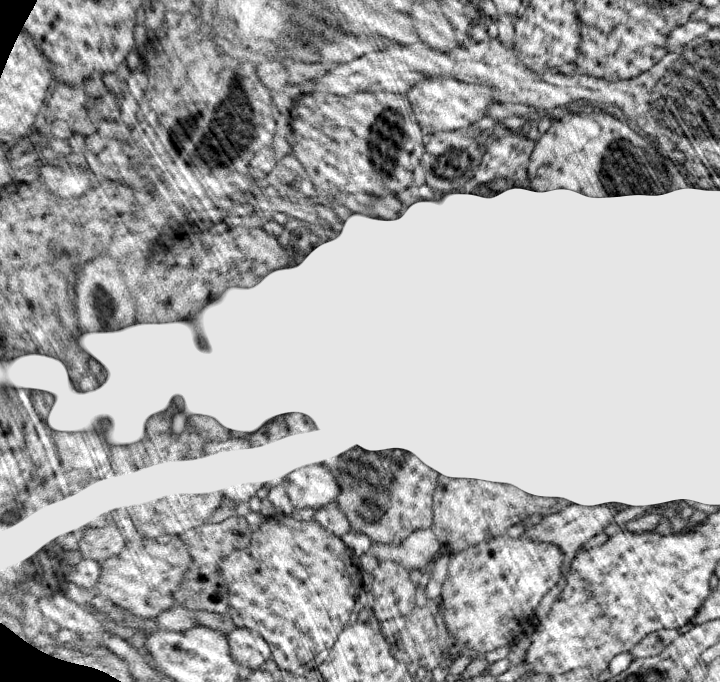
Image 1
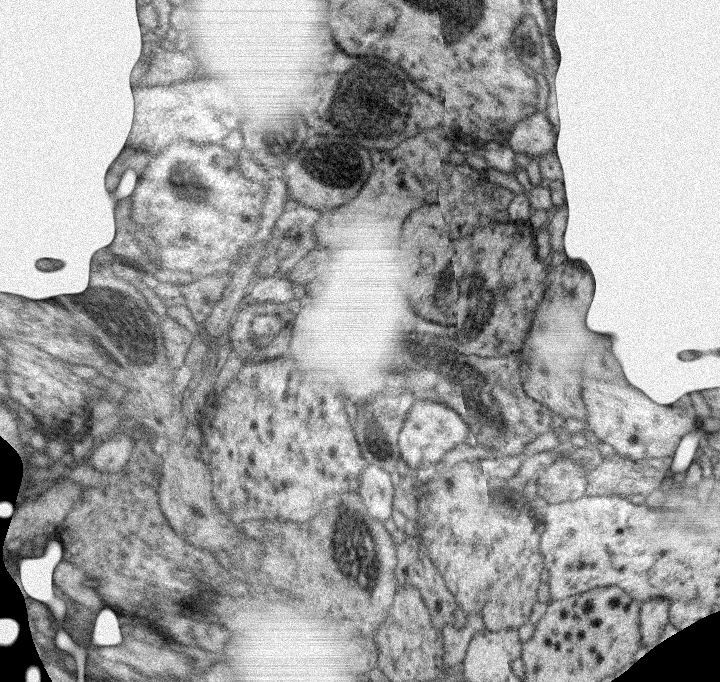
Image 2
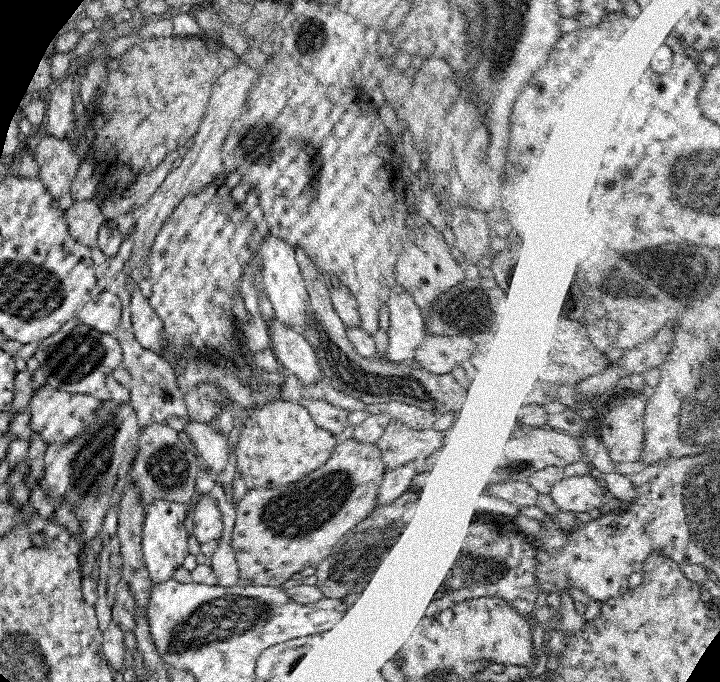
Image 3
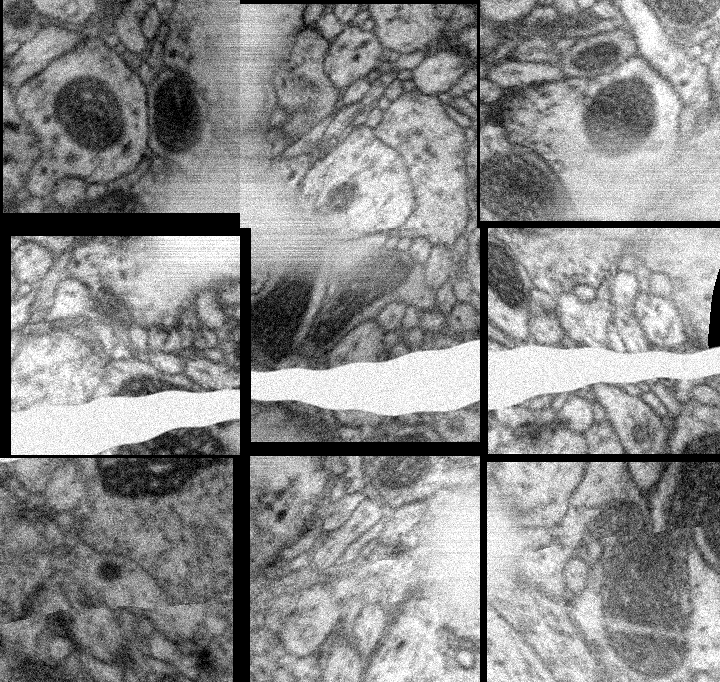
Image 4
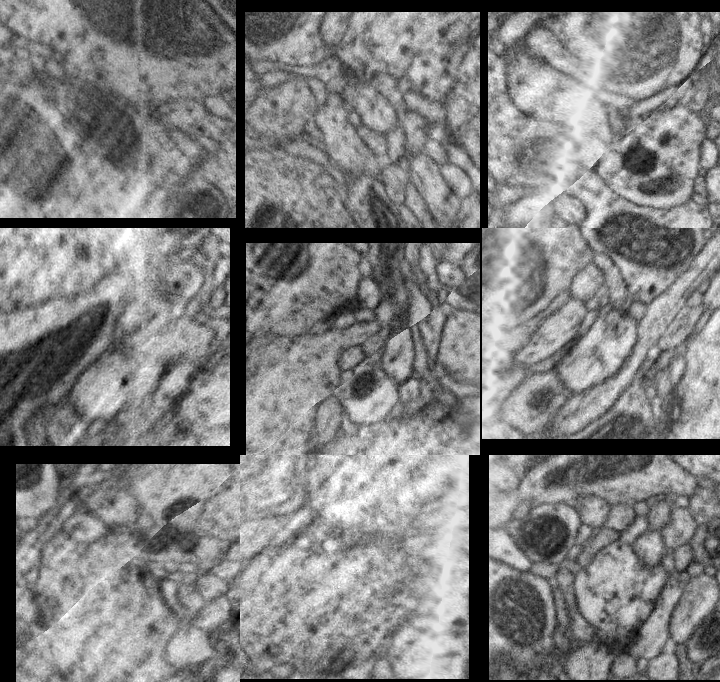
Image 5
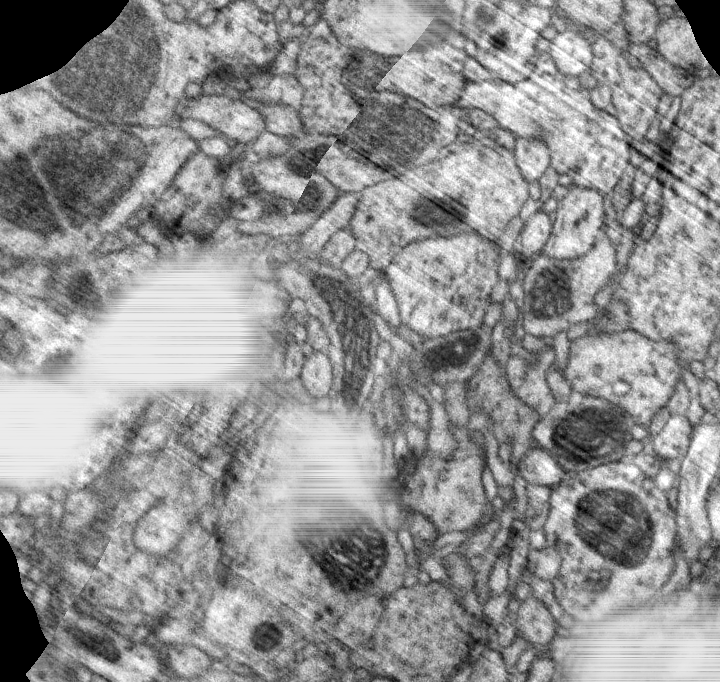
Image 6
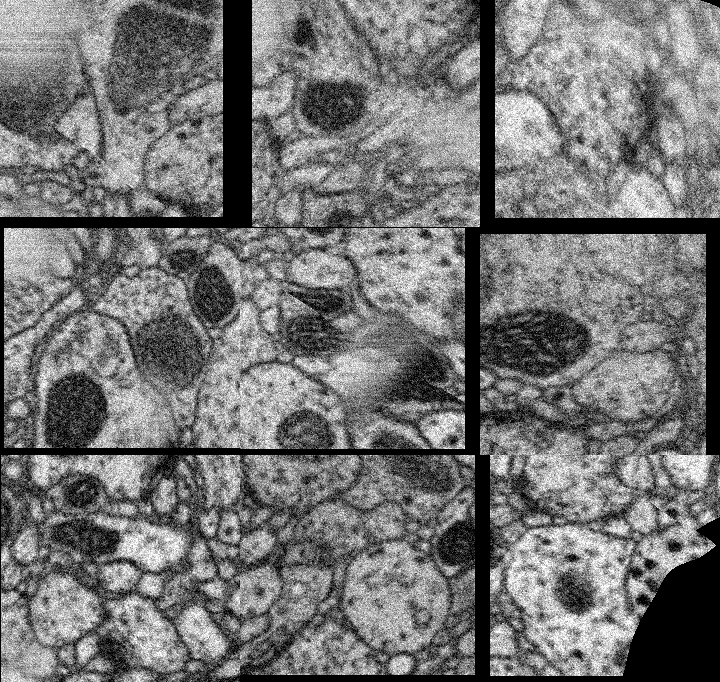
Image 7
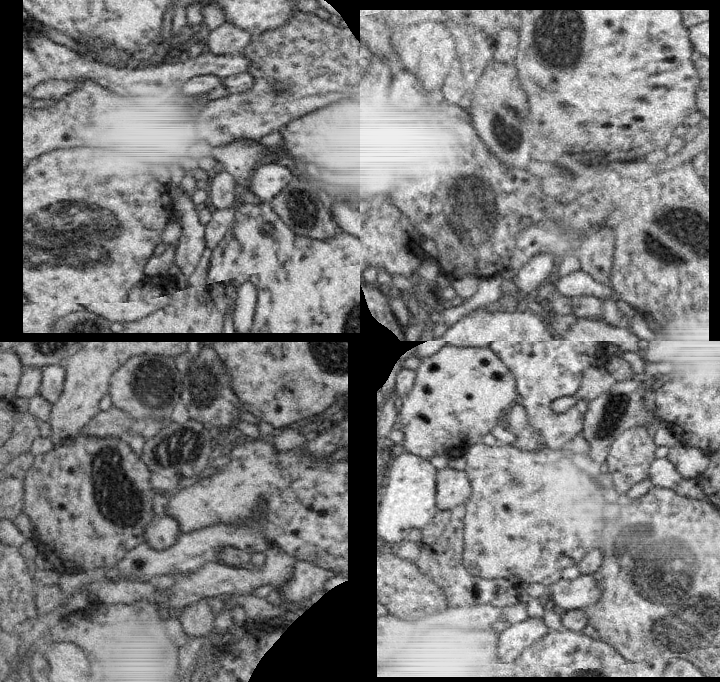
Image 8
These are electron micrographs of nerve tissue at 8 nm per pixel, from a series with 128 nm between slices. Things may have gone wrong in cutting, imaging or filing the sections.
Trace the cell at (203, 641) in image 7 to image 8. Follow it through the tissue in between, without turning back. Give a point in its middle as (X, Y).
(228, 38)

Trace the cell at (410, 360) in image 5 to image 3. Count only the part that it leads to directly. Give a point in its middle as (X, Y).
(295, 354)

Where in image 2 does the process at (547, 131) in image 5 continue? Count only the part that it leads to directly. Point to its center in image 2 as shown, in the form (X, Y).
(373, 103)

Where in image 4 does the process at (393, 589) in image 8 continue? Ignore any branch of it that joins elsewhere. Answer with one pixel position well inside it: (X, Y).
(49, 375)

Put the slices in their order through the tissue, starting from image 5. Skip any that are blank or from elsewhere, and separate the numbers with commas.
5, 3, 6, 4, 7, 2, 1, 8

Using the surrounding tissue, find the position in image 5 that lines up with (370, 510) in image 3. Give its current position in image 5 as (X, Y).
(502, 203)

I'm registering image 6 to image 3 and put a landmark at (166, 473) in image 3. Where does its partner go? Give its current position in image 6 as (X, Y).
(550, 291)

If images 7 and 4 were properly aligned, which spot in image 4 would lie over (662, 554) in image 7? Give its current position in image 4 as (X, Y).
(15, 184)

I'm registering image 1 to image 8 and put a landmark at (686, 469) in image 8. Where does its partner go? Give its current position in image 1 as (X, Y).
(427, 550)

